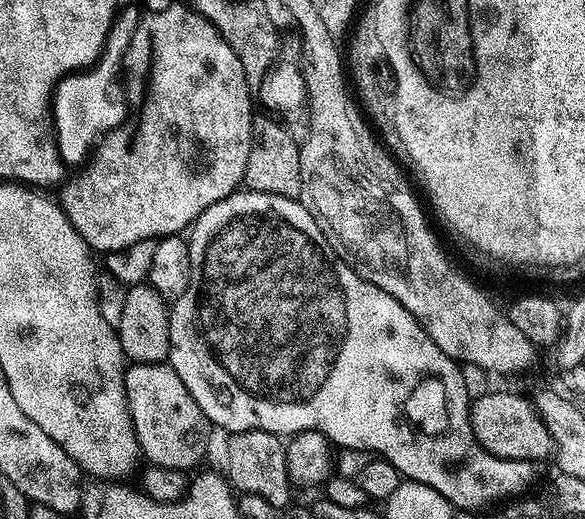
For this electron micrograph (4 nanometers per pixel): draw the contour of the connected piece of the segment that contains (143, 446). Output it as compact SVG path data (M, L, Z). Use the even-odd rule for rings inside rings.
M129 363L124 369L124 385L128 412L132 415L143 459L163 468L189 470L194 467L208 448L210 425L171 364Z

